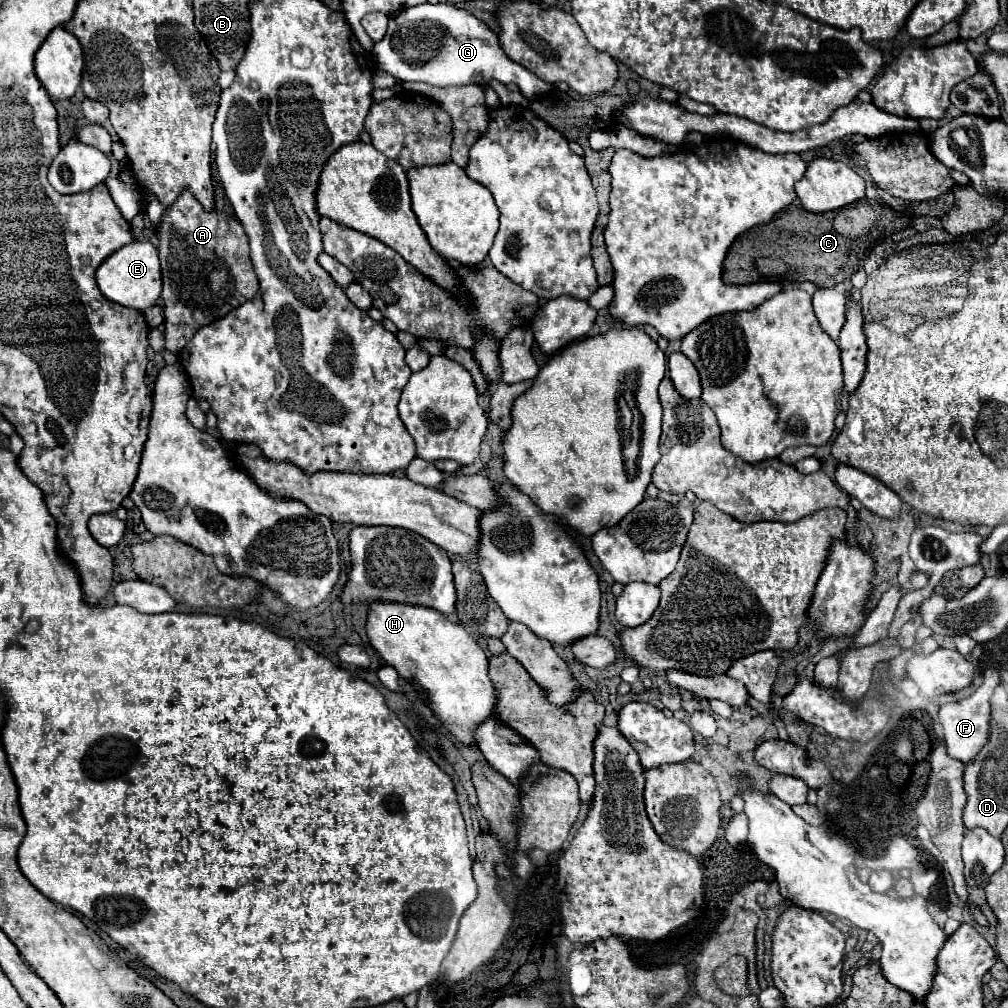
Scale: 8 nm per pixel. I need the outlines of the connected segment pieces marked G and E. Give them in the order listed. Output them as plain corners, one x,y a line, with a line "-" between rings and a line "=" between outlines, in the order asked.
439,2
439,4
419,4
413,8
403,8
395,16
389,18
387,34
381,42
373,48
375,66
393,78
401,82
425,82
431,86
463,86
463,84
487,84
489,80
499,80
501,84
517,84
521,96
527,100
533,100
533,96
541,96
541,92
549,92
551,84
545,84
541,78
537,78
533,72
523,68
521,64
515,64
505,56
505,52
499,46
497,34
493,34
481,20
477,20
467,10
455,8
451,4
=
131,242
111,256
103,260
97,268
97,284
103,296
111,302
117,302
125,308
135,308
139,312
157,304
161,296
161,268
159,268
159,252
151,242

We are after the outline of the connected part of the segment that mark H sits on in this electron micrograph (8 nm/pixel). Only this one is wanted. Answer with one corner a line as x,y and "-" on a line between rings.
383,602
369,608
367,632
371,646
407,684
413,684
415,694
421,690
427,692
423,704
431,708
445,730
463,746
475,746
473,728
485,722
485,716
493,714
497,690
489,680
487,654
467,630
431,608

